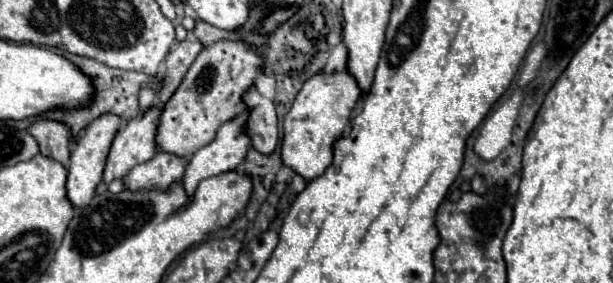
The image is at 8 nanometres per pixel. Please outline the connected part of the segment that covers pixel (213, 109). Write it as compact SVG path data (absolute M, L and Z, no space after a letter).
M220 40L204 48L188 68L184 80L162 106L156 130L156 146L180 158L190 158L198 148L212 142L218 128L244 112L242 96L254 84L254 78L264 72L264 60L248 48L248 44Z

